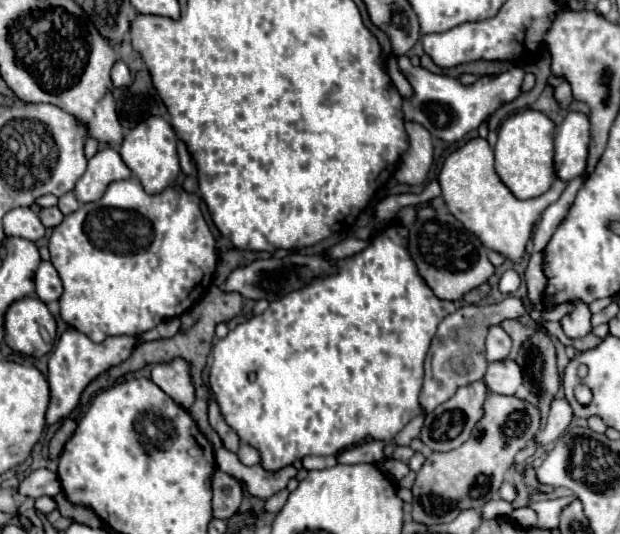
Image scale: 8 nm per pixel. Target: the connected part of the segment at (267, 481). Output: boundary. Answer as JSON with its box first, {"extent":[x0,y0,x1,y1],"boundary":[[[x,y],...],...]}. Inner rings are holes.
{"extent":[210,439,298,499],"boundary":[[[216,439],[216,441],[210,441],[212,447],[214,447],[214,453],[218,457],[218,469],[226,471],[228,475],[232,475],[234,479],[238,479],[240,483],[246,485],[248,493],[258,497],[258,499],[268,499],[272,497],[274,493],[278,493],[280,489],[287,487],[290,479],[296,477],[298,471],[294,469],[294,466],[286,467],[286,469],[280,469],[274,473],[266,473],[262,469],[262,465],[254,465],[254,467],[246,467],[246,465],[234,465],[232,459],[226,459],[226,449],[222,447],[222,441]],[[224,461],[232,461],[230,465],[224,465]]]}

